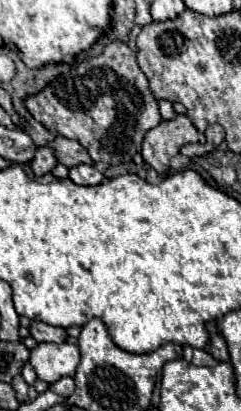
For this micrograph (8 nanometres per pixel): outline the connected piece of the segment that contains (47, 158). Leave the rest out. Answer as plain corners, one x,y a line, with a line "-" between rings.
41,147
41,149
37,149
37,153
35,153
35,161
31,161
29,165
31,165
33,173
35,173
37,177
41,177
41,175
45,175
45,173
51,173
51,171
53,171
53,165
57,165
57,163
59,163
59,161
57,161
53,149
51,149
51,147

